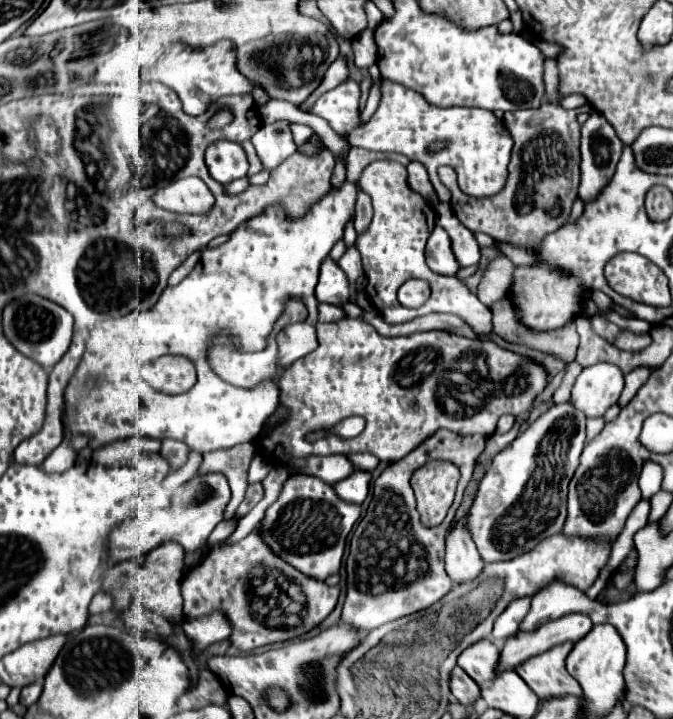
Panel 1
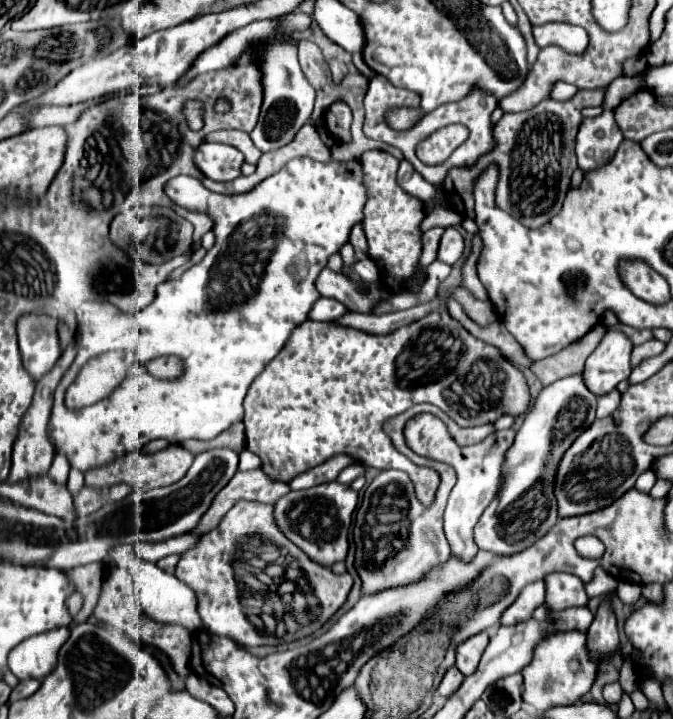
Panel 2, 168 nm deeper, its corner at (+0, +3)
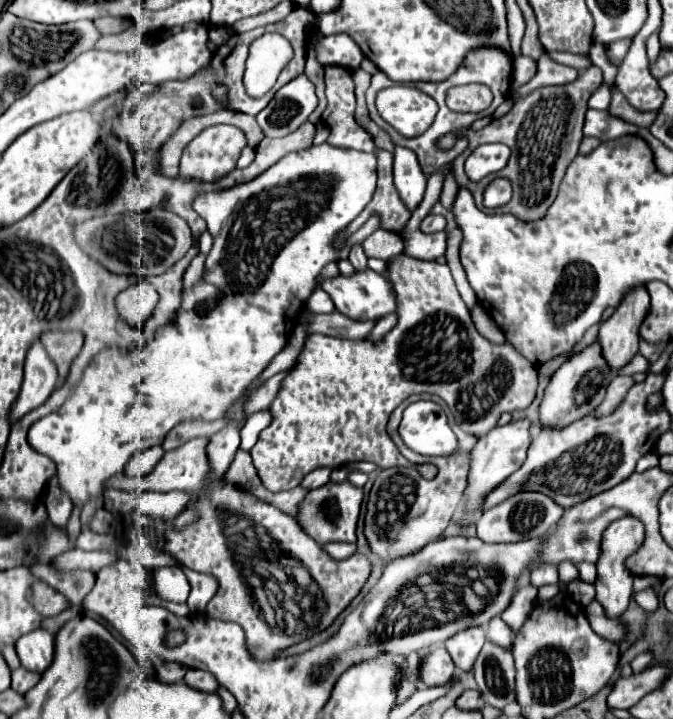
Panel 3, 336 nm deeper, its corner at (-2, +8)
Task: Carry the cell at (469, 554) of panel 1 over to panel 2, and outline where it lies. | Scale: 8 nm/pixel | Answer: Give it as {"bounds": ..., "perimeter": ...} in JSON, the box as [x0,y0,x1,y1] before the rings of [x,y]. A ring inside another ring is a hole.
{"bounds":[404,414,516,562],"perimeter":[[[420,414],[406,424],[404,434],[406,434],[406,444],[416,454],[428,456],[428,458],[434,458],[440,462],[448,462],[454,466],[454,470],[458,474],[458,482],[456,482],[456,488],[450,492],[448,506],[444,512],[444,532],[446,532],[446,538],[450,542],[454,558],[458,558],[462,562],[474,560],[474,556],[478,554],[478,546],[474,544],[474,538],[472,538],[474,526],[476,526],[480,514],[484,512],[484,508],[492,502],[492,498],[498,492],[500,468],[504,462],[504,454],[512,446],[516,432],[512,428],[510,430],[498,430],[482,442],[462,448],[452,440],[452,436],[448,434],[442,420],[438,420],[432,414]]]}

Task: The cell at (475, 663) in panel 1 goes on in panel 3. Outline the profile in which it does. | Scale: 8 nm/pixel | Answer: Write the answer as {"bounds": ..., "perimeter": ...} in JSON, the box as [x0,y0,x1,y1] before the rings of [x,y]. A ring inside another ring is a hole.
{"bounds":[446,627,484,671],"perimeter":[[[470,627],[446,641],[446,649],[452,655],[452,661],[462,671],[472,671],[472,665],[484,645],[484,629],[482,627]]]}

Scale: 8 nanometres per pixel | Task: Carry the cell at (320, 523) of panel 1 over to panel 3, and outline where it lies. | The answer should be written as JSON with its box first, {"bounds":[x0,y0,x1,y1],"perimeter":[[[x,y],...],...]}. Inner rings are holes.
{"bounds":[298,481,364,545],"perimeter":[[[344,481],[344,483],[326,483],[324,487],[310,491],[306,495],[306,499],[300,503],[298,523],[320,545],[326,545],[326,543],[332,543],[332,541],[356,543],[356,527],[358,527],[362,497],[364,497],[362,489],[354,487],[348,481]]]}

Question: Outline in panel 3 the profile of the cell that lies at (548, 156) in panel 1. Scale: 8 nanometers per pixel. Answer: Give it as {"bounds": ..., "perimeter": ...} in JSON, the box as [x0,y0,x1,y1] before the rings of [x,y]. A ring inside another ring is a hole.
{"bounds":[454,67,602,221],"perimeter":[[[590,67],[586,71],[578,73],[578,79],[566,85],[554,85],[554,87],[540,87],[532,91],[528,97],[518,99],[514,107],[502,117],[492,123],[488,123],[480,131],[470,131],[468,141],[470,145],[462,155],[454,159],[454,173],[456,181],[462,187],[468,187],[476,199],[476,207],[484,213],[510,213],[520,221],[538,221],[546,215],[548,207],[556,199],[558,185],[564,177],[564,171],[568,163],[576,157],[580,141],[582,141],[582,123],[584,123],[584,113],[588,109],[588,99],[590,95],[600,87],[602,83],[602,69],[600,67]],[[482,143],[504,143],[510,147],[512,155],[508,165],[496,173],[502,177],[508,177],[514,185],[514,195],[508,205],[500,209],[486,209],[482,205],[482,191],[486,183],[492,177],[484,177],[480,181],[470,181],[464,173],[464,161],[466,157]]]}

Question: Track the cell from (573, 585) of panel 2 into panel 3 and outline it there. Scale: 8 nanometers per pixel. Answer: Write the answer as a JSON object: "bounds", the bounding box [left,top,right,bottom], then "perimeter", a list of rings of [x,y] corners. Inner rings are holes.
{"bounds":[558,561,578,583],"perimeter":[[[572,561],[560,563],[560,565],[558,565],[558,571],[560,571],[560,581],[562,581],[562,583],[570,583],[570,581],[574,581],[574,579],[578,577],[578,569],[574,567]]]}

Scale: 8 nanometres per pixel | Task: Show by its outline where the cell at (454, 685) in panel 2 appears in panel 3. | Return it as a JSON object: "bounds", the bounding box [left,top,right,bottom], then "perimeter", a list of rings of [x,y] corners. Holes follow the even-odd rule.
{"bounds":[420,645,454,687],"perimeter":[[[438,645],[430,649],[422,659],[420,659],[420,679],[428,687],[434,685],[444,685],[452,679],[454,675],[454,663],[444,649],[444,645]]]}

